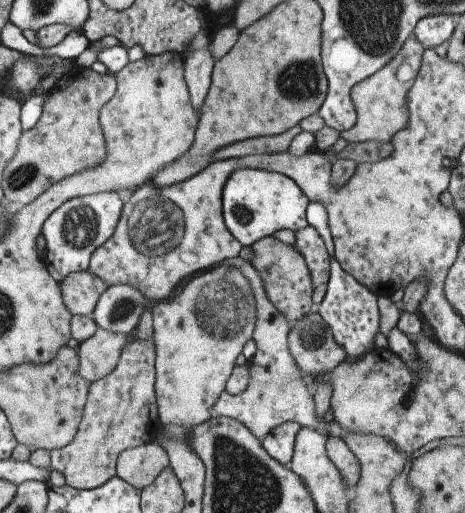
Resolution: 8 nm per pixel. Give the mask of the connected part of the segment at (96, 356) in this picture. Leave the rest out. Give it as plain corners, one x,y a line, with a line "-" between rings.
97,328
97,331
88,340
82,341
76,349
80,363
78,372
91,384
104,378
117,367
121,350
129,339
131,337

